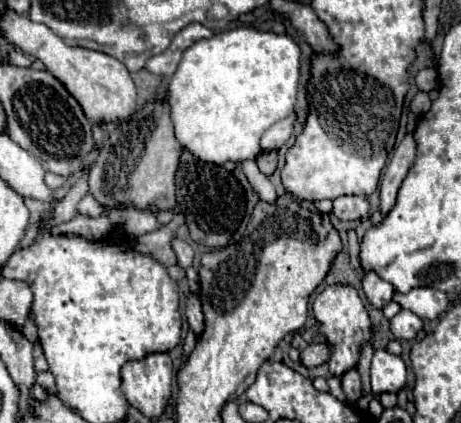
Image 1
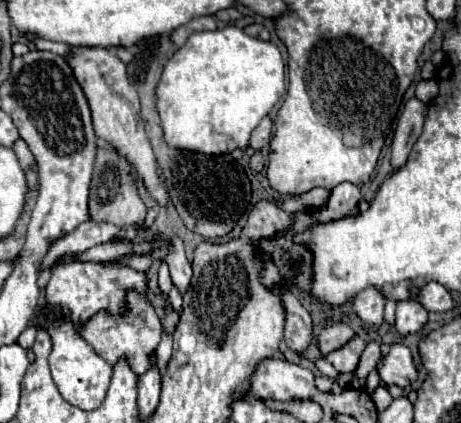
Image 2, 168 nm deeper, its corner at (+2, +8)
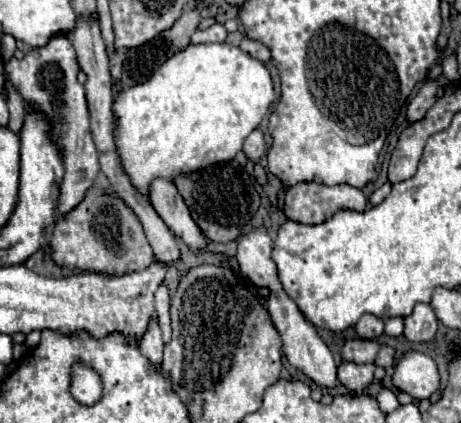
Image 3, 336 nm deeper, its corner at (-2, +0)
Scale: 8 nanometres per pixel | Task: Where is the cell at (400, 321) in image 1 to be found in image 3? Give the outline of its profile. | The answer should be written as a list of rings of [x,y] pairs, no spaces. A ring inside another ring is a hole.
[[[416,304],[414,312],[404,318],[404,336],[410,342],[428,342],[438,330],[438,318],[430,304]]]

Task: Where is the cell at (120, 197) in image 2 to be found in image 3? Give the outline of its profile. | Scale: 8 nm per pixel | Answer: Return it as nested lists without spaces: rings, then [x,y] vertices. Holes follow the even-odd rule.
[[[102,184],[92,186],[84,200],[54,224],[48,242],[50,248],[46,248],[46,254],[50,254],[56,264],[70,270],[94,270],[106,276],[144,270],[152,264],[154,256],[136,214],[124,204],[124,200],[120,200],[120,196]]]

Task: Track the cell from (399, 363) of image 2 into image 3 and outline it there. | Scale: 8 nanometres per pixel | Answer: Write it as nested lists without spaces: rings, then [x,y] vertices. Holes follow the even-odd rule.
[[[406,352],[394,366],[392,384],[412,398],[422,400],[430,398],[430,394],[438,388],[440,376],[430,356],[422,352]]]

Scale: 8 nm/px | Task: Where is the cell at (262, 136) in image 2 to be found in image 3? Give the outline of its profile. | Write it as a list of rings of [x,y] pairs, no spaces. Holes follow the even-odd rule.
[[[254,130],[244,142],[244,154],[252,162],[258,162],[266,154],[266,150],[268,150],[268,146],[266,146],[266,136],[262,130]]]

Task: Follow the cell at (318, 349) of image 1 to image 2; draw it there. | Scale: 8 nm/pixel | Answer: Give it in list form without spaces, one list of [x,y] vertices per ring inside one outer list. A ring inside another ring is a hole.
[[[334,324],[334,326],[328,326],[320,332],[318,336],[318,346],[320,346],[320,352],[322,354],[330,354],[338,348],[342,348],[348,340],[354,338],[354,330],[346,324]]]

